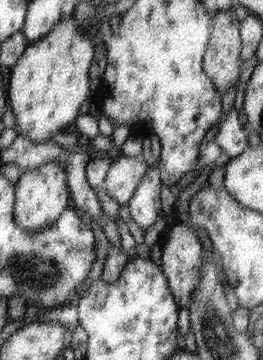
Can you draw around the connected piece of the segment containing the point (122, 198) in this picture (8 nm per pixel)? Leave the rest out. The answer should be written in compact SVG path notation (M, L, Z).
M115 157L106 177L106 194L119 205L128 205L149 168L141 157Z

